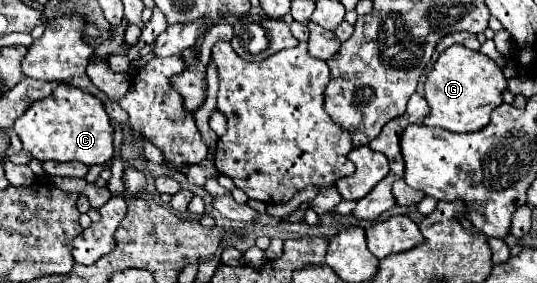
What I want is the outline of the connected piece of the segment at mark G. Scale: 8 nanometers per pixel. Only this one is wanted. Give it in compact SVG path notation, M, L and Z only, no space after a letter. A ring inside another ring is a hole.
M452 45L446 51L440 53L438 61L434 63L432 71L428 73L426 79L426 101L430 105L430 115L428 119L424 119L424 125L428 127L442 127L446 131L454 131L454 133L470 133L470 131L480 131L482 127L488 125L490 121L490 113L494 107L498 107L502 103L502 91L506 89L506 77L502 75L500 67L496 65L496 61L492 61L490 57L486 57L480 51L472 51L460 45Z

